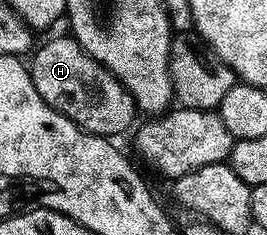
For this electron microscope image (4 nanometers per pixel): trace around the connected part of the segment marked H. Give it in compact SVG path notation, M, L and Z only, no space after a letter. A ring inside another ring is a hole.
M71 35L56 36L39 48L40 45L31 57L30 71L34 90L42 94L51 108L58 109L63 116L73 120L83 132L95 136L116 138L119 132L133 127L132 119L138 116L138 109L131 94L108 69L83 51Z

